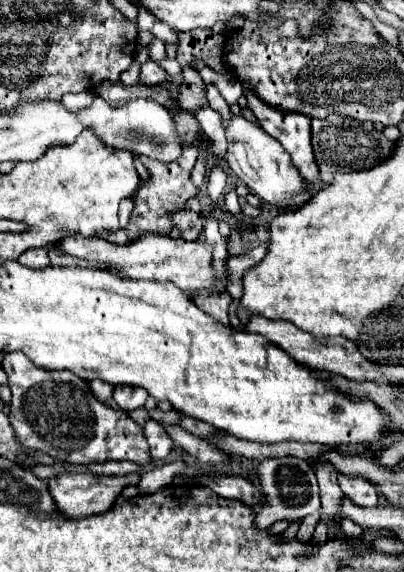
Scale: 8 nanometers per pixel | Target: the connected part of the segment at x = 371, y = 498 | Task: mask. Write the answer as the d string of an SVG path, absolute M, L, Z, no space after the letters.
M339 474L339 486L341 490L345 492L345 496L357 504L357 506L363 506L363 508L371 508L371 506L377 506L377 500L379 500L379 494L377 494L377 488L359 478L359 476L343 476Z

